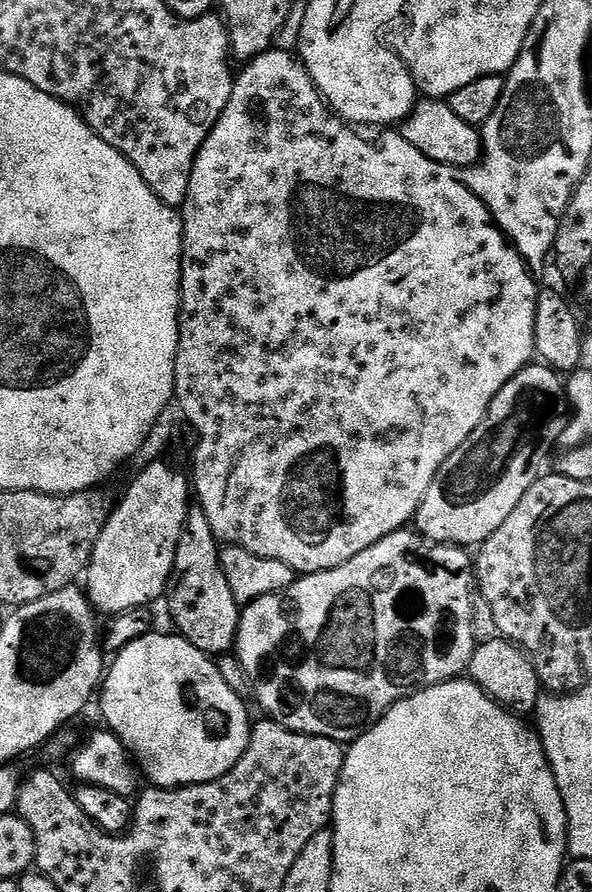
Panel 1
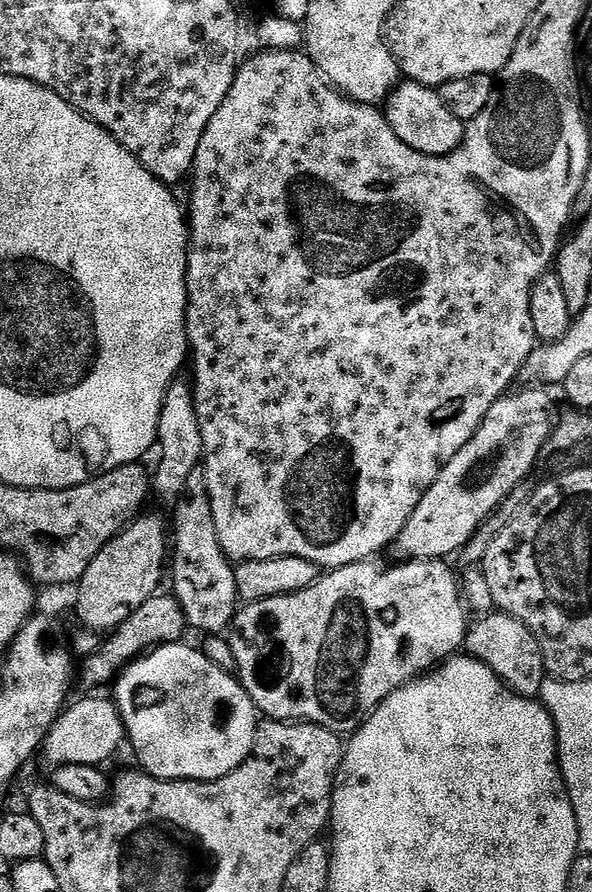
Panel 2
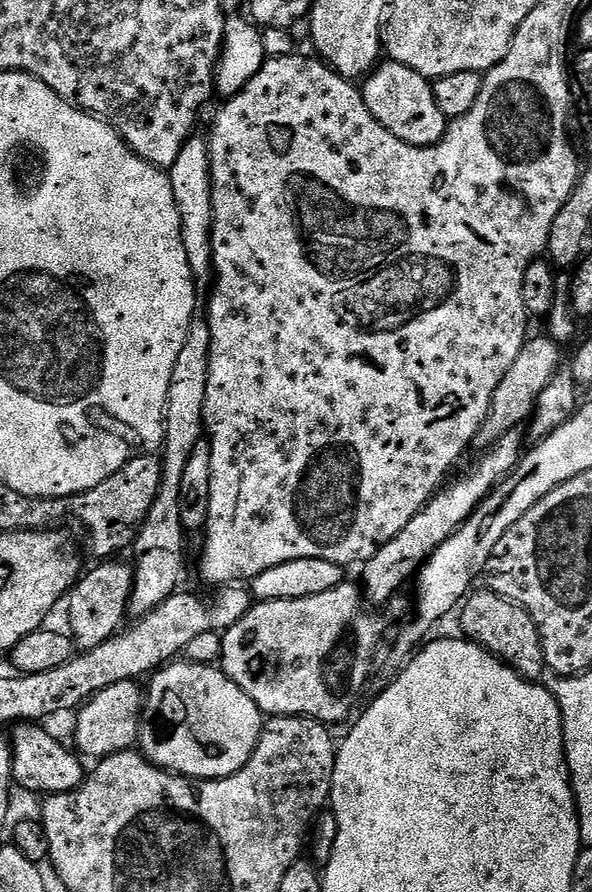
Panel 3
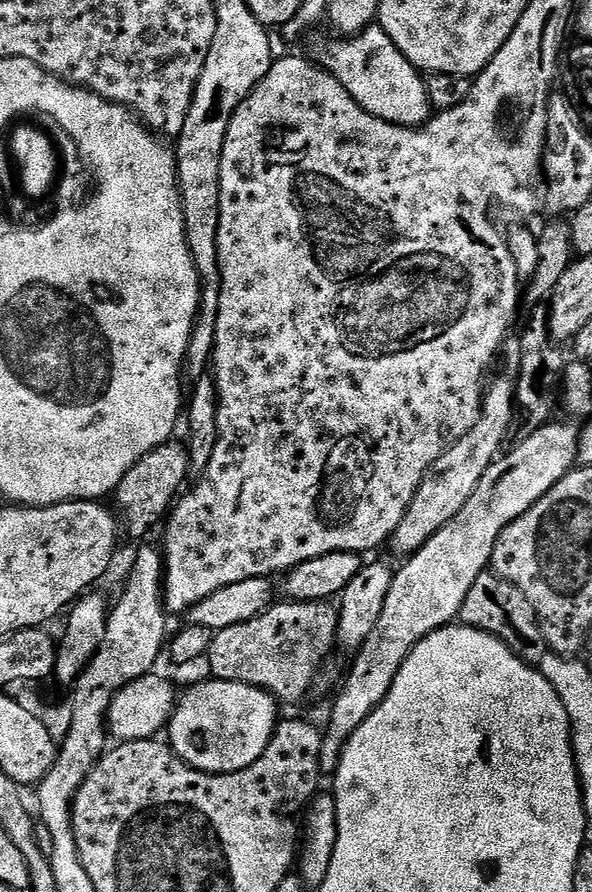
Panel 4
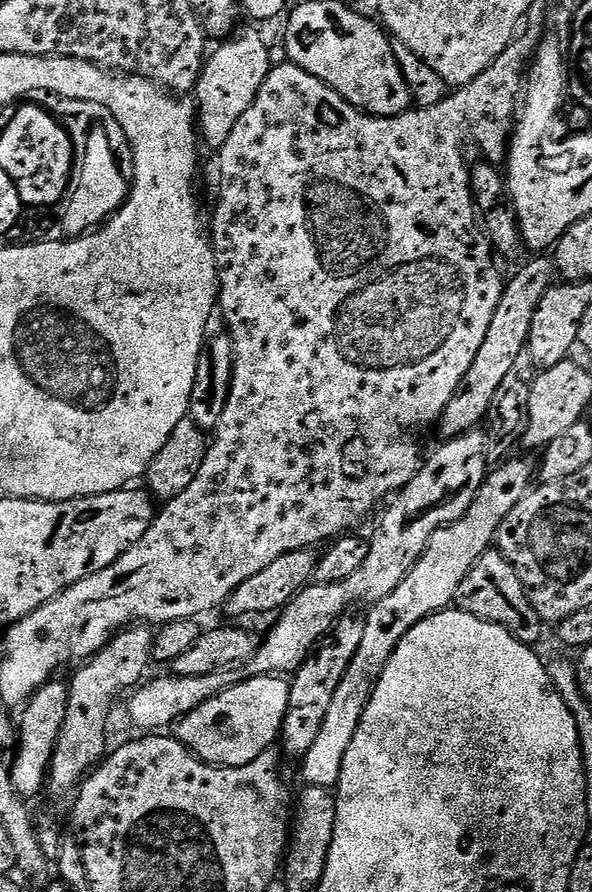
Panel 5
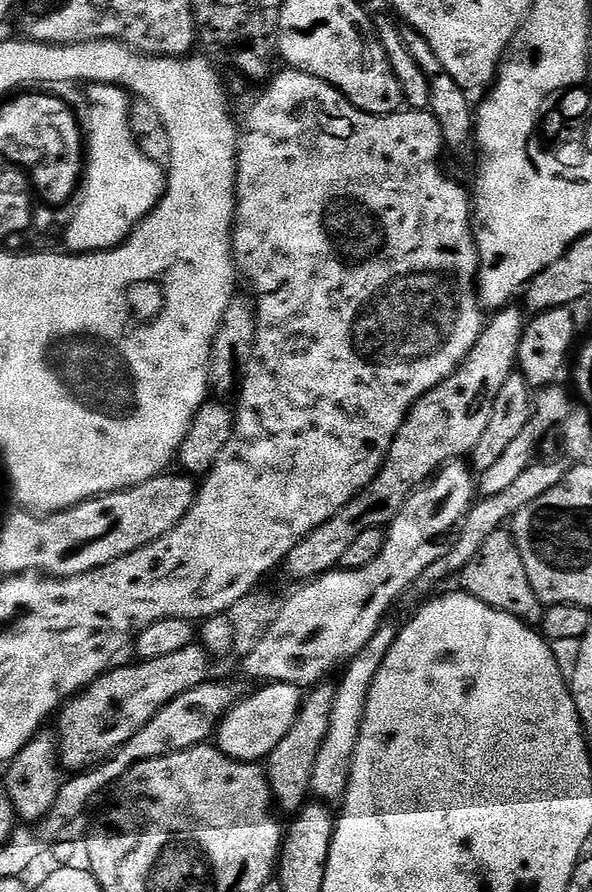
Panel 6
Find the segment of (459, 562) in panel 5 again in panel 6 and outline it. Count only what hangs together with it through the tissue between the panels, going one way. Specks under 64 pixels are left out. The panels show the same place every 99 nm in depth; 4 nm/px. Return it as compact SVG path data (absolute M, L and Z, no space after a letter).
M385 622L379 630L362 646L362 650L353 660L349 660L343 669L344 677L336 684L334 694L334 710L330 710L330 730L326 730L326 738L322 742L322 750L318 750L318 758L314 762L314 774L310 774L310 792L317 801L328 806L343 801L348 792L348 783L352 773L354 750L358 746L358 738L362 730L362 722L366 714L366 702L370 698L370 690L390 646L396 641L397 625Z

